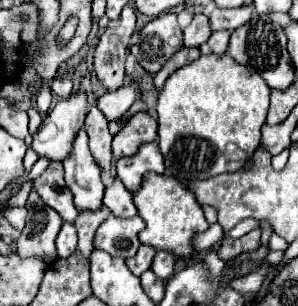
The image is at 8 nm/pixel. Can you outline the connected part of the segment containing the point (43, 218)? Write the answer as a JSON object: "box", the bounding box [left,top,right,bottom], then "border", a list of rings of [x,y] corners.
{"box":[18,191,62,259],"border":[[[34,191],[26,203],[28,217],[22,237],[18,239],[18,255],[20,257],[50,257],[56,259],[56,235],[62,227],[60,215],[48,207]]]}

